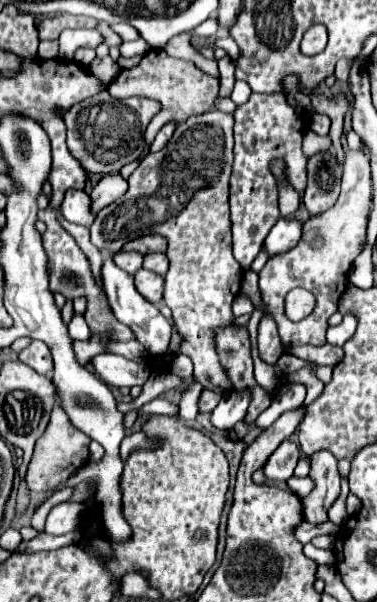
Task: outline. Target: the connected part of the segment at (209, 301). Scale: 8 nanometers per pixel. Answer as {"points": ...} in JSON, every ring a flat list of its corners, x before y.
{"points":[[209,110,201,116,191,116,177,126,169,146,165,146,157,154,147,154,137,170,129,176,129,190,125,196,105,206,95,222,91,224,91,242,99,250,107,250,115,254,133,238,159,234,165,236,171,248,169,256,169,272,165,276,165,296,163,302,173,312,173,322,177,330,183,334,181,352,191,356,195,364,195,380,221,396,227,396,233,386,229,384,229,376,225,376,225,368,219,362,217,348,213,344,213,332,217,328,235,326,235,316,231,312,231,302,241,290,241,272,243,268,237,264,231,252,231,220,229,220,229,176,233,166,233,116,221,110]]}

